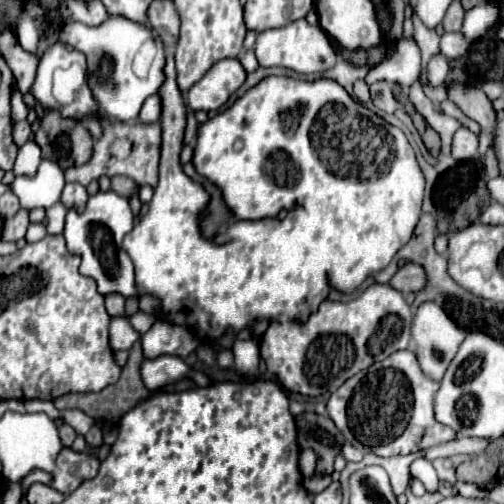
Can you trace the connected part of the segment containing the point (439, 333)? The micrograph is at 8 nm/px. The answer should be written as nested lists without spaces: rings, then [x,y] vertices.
[[[425,302],[417,308],[415,318],[413,318],[413,330],[411,330],[411,340],[417,346],[417,358],[419,364],[423,368],[423,372],[433,378],[433,380],[441,380],[449,362],[455,358],[461,342],[465,340],[467,330],[463,330],[457,322],[453,322],[441,306],[433,304],[433,302]]]

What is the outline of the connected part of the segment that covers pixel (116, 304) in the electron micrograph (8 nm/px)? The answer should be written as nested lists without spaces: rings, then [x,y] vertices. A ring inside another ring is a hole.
[[[111,294],[111,296],[107,296],[107,298],[105,298],[105,306],[107,306],[107,314],[109,314],[109,316],[113,316],[113,318],[117,318],[117,316],[129,318],[127,312],[125,312],[125,298],[123,298],[121,294]]]

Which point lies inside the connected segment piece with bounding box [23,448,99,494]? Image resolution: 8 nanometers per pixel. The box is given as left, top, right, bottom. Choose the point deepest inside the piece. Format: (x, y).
(73, 468)

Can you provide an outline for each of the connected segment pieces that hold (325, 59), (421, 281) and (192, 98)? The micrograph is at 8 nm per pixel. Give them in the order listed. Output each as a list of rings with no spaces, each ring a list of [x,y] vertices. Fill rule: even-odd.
[[[305,18],[291,22],[289,26],[283,26],[283,28],[263,30],[257,36],[255,54],[257,54],[257,60],[261,66],[283,66],[283,68],[291,68],[301,74],[325,72],[325,70],[333,68],[337,62],[337,50],[333,48],[325,30],[321,26],[309,24]]]
[[[407,262],[405,266],[399,268],[399,272],[393,276],[393,280],[389,282],[393,288],[401,290],[403,294],[409,292],[421,292],[427,286],[427,272],[423,266],[415,264],[415,262]]]
[[[237,58],[219,60],[197,84],[191,86],[187,92],[187,104],[191,110],[219,110],[243,82],[245,70]]]

